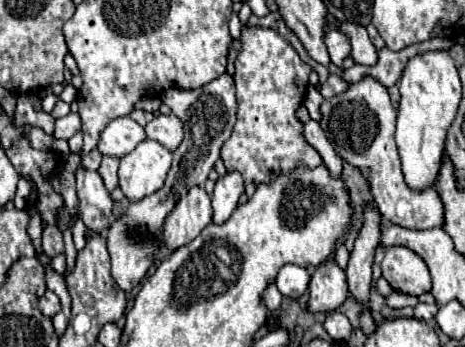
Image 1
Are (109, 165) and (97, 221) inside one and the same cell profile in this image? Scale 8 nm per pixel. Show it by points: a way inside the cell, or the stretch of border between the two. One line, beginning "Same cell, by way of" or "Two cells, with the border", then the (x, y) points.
Two cells, with the border (96, 171), (103, 178), (105, 189), (107, 189), (107, 191), (110, 194)

